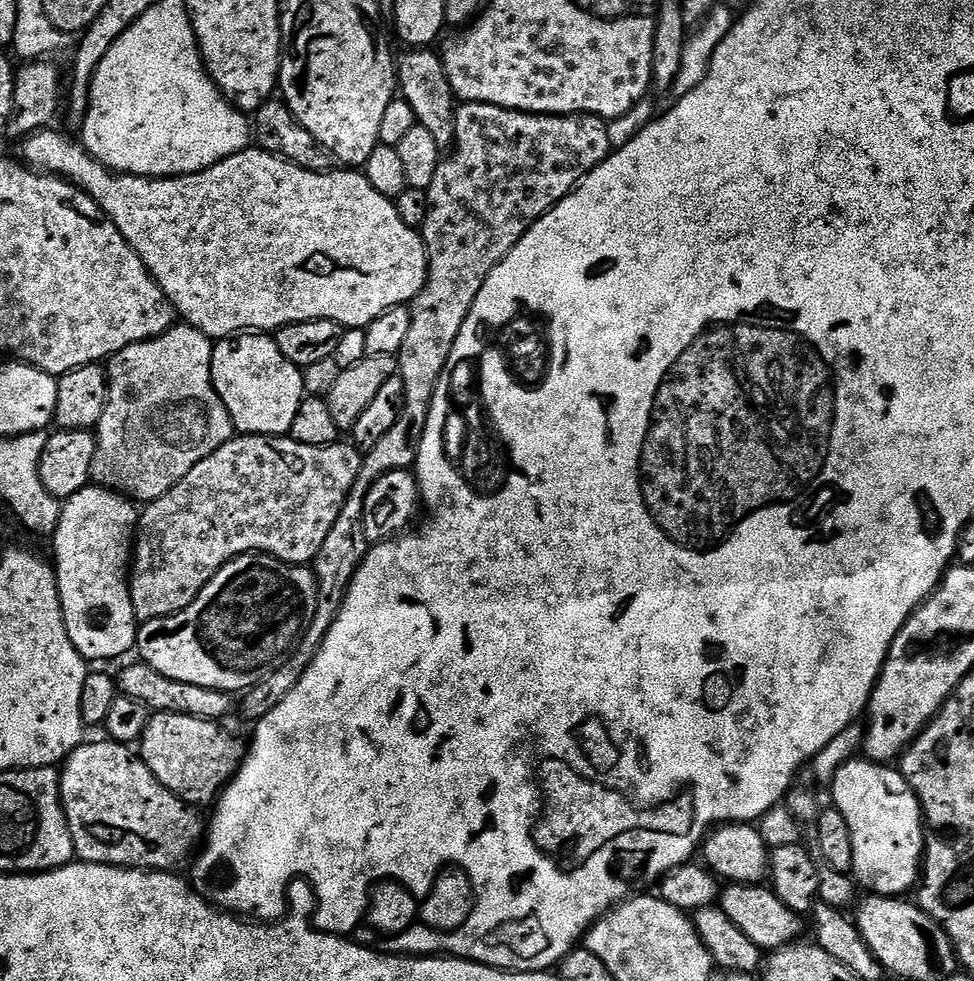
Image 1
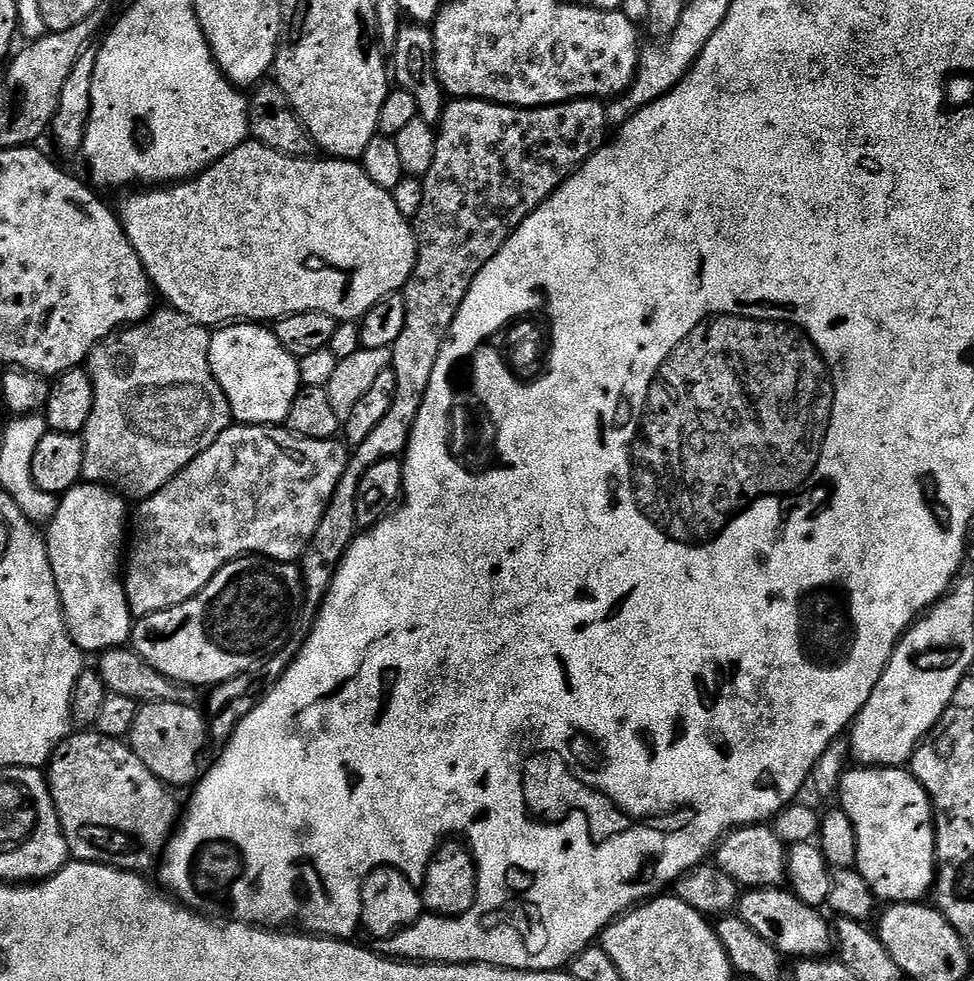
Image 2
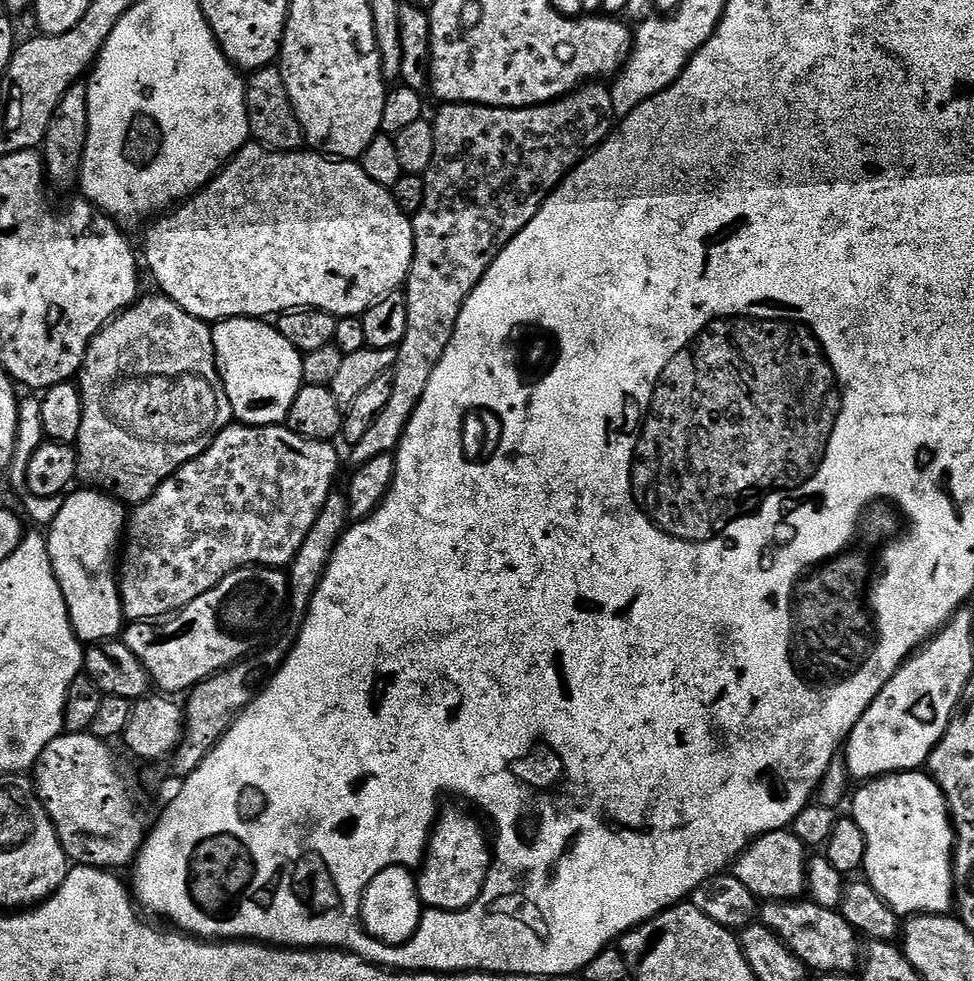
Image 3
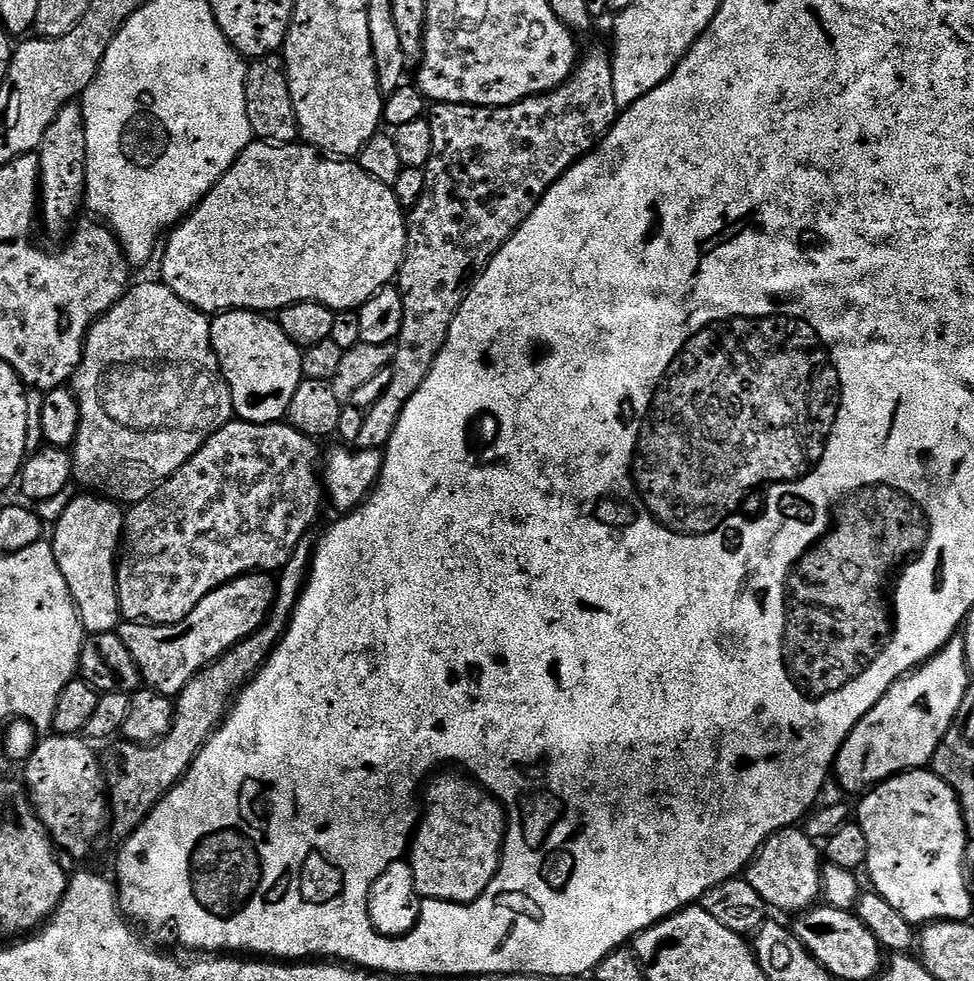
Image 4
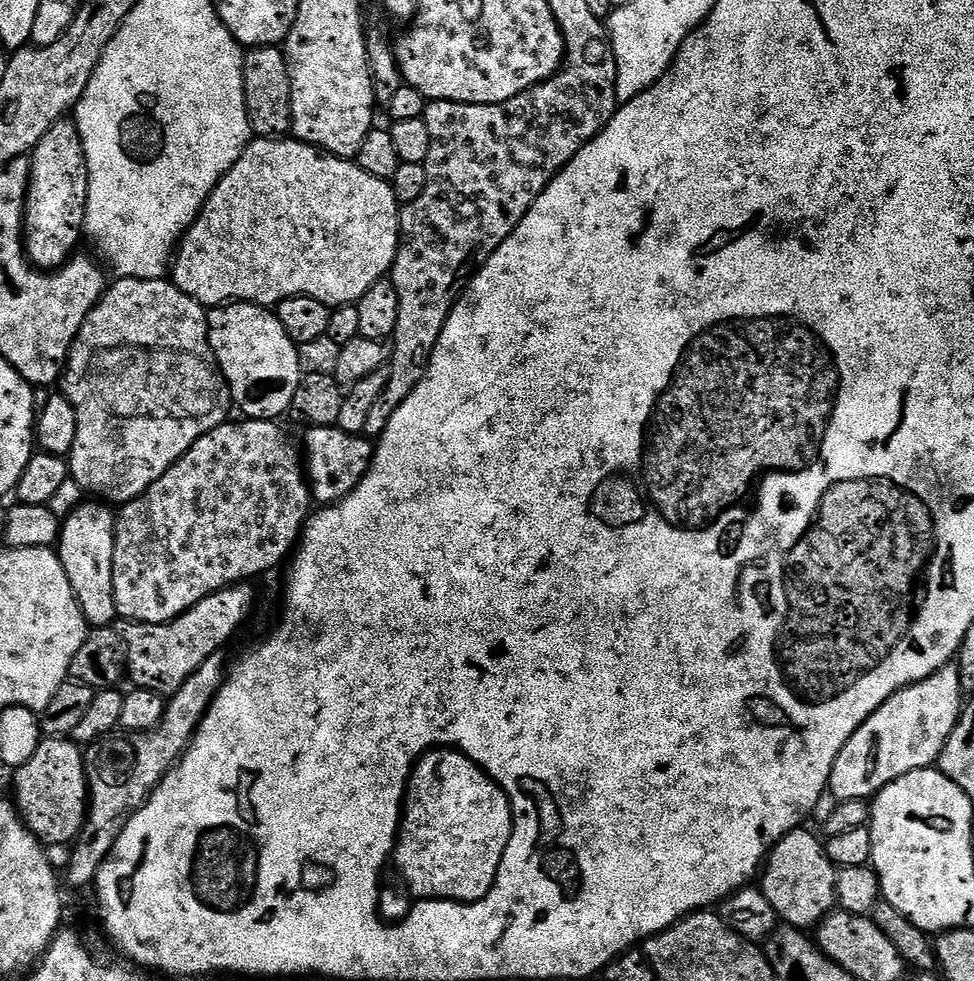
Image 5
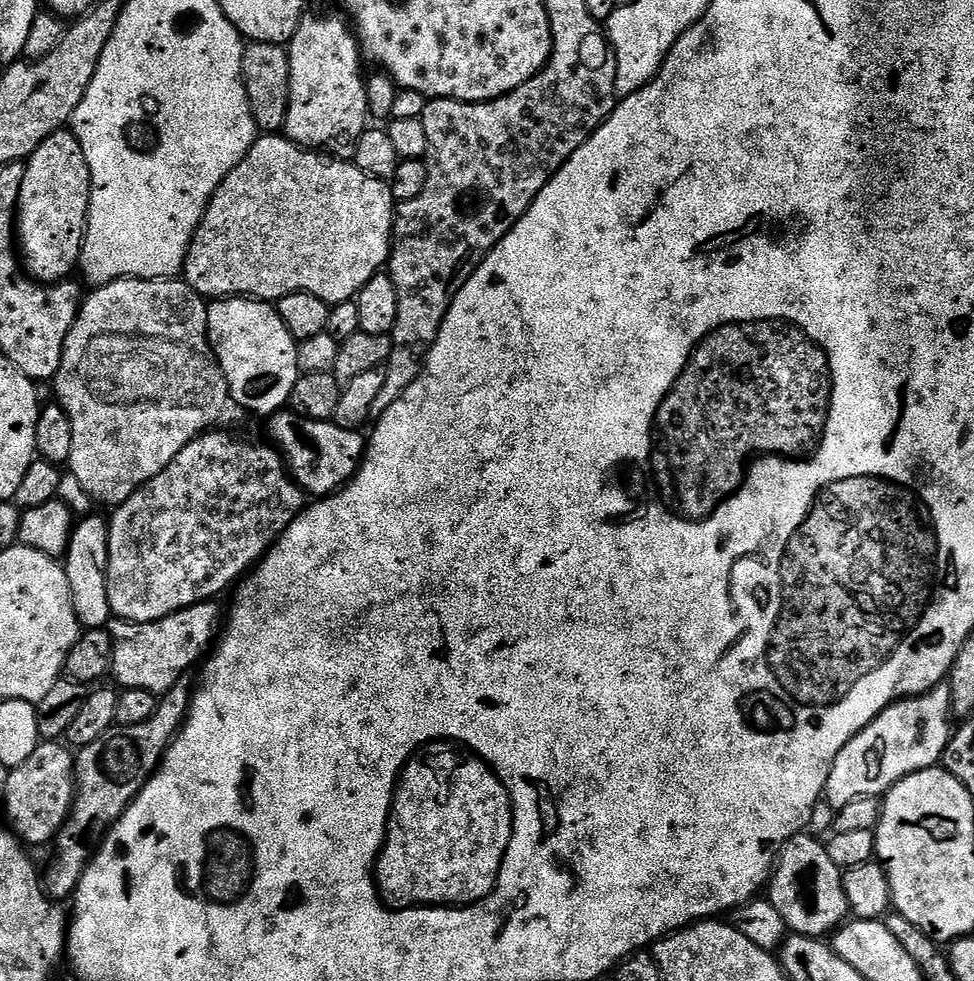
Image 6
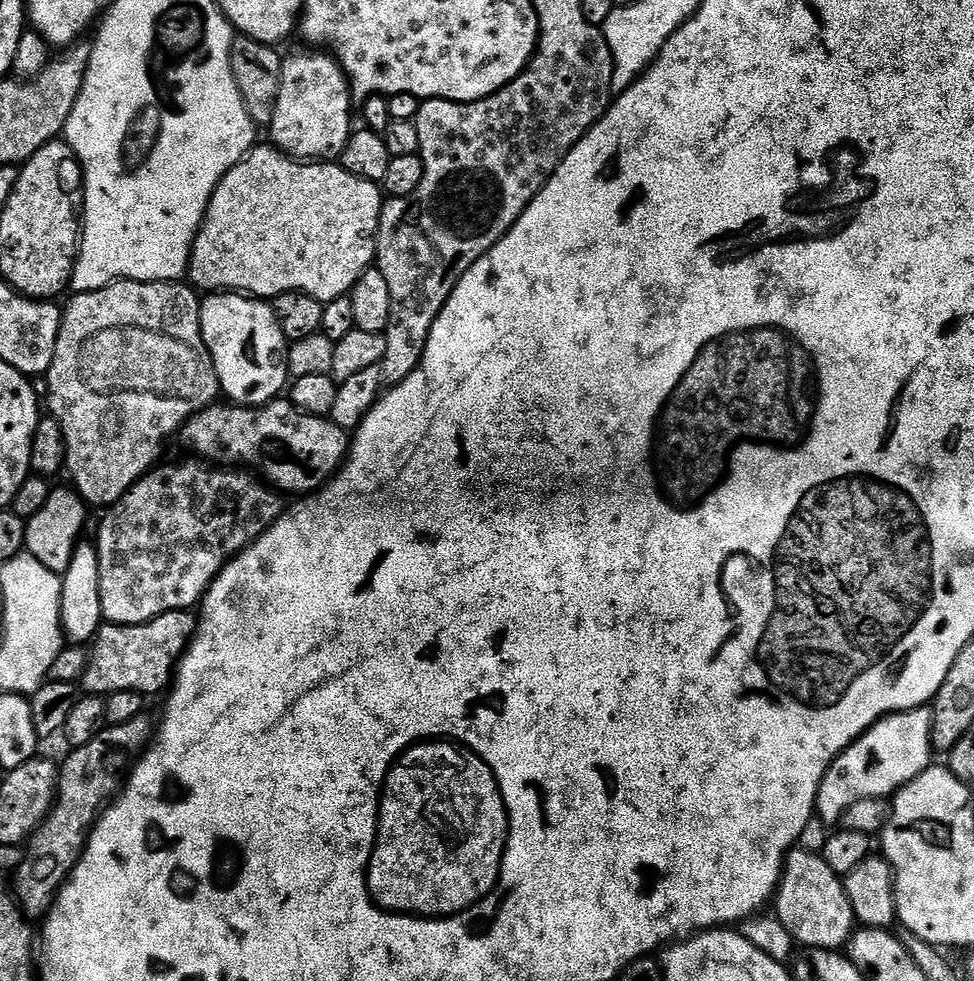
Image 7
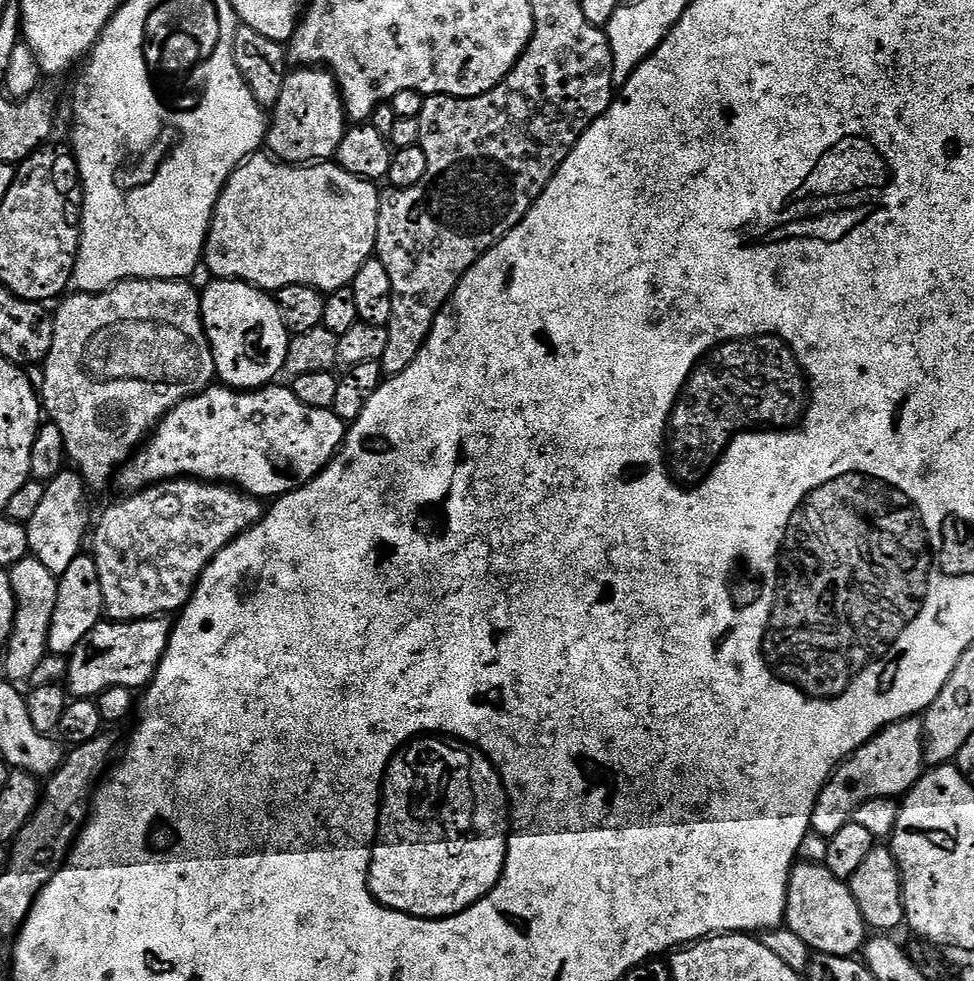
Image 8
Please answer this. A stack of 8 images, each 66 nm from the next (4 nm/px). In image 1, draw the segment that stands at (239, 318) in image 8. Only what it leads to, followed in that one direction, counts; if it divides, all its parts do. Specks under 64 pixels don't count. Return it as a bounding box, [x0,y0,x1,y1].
[212,334,306,436]

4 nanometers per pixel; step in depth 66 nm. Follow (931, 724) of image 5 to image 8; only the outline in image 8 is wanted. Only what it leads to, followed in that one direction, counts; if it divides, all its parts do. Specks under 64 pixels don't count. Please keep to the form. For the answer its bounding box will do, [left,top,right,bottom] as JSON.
[811,719,925,838]

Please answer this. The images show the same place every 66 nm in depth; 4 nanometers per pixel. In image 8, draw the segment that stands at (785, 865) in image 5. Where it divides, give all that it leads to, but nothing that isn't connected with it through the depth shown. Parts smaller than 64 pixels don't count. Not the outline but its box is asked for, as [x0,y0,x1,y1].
[784,863,870,957]

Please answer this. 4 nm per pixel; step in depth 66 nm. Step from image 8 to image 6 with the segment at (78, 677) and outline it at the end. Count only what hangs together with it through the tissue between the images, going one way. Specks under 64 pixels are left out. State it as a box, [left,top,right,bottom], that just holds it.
[111,602,222,694]

